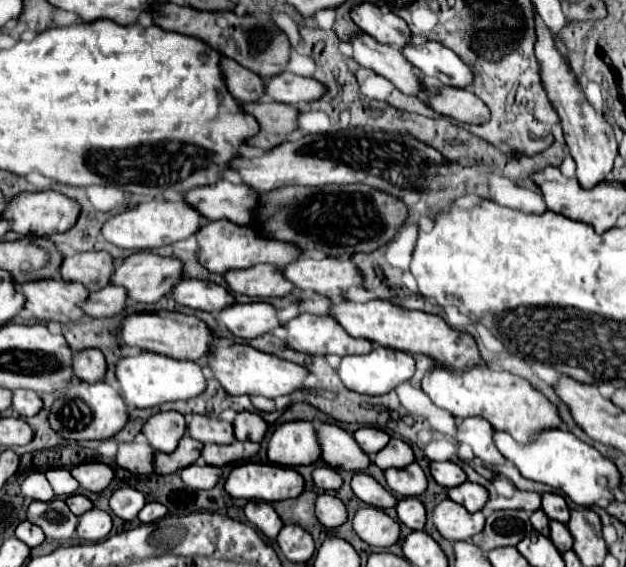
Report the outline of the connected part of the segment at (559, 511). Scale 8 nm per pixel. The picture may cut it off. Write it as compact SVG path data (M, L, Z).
M542 493L542 511L550 519L556 519L560 523L568 523L568 519L570 519L570 509L568 509L564 497L558 493Z

